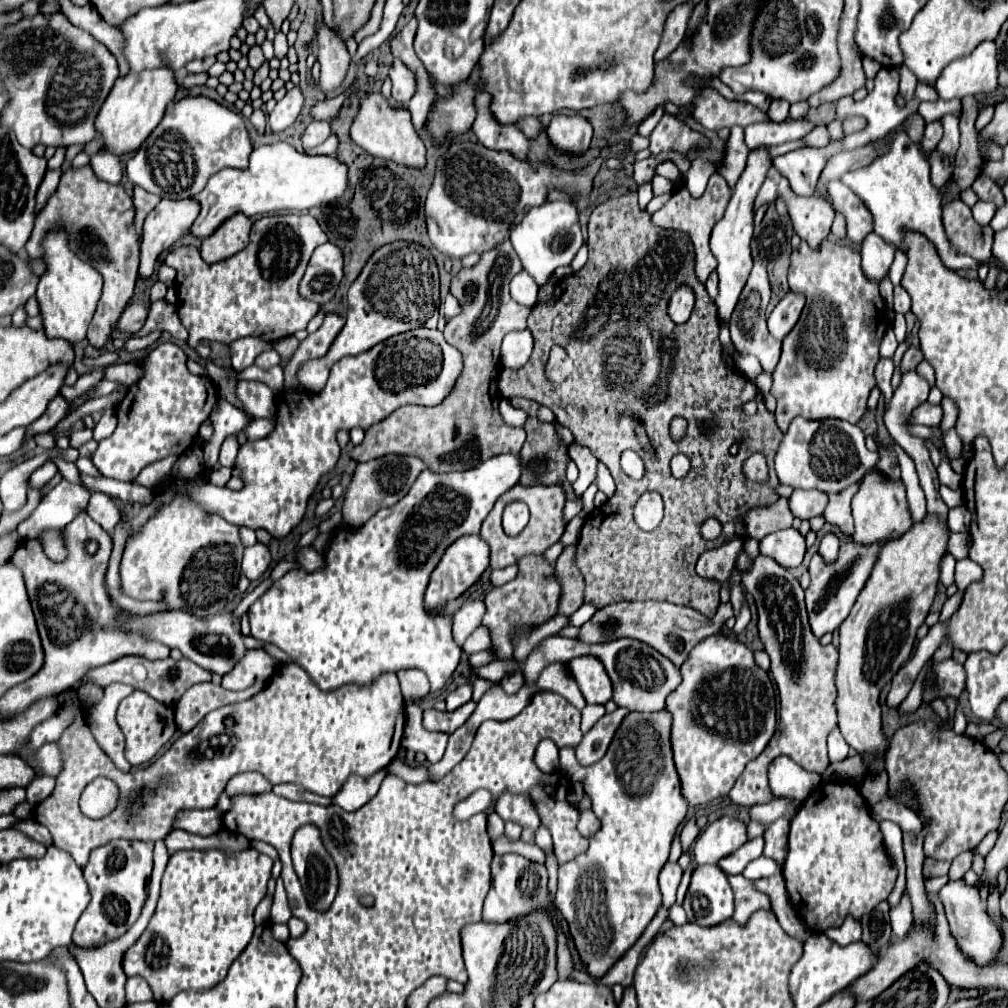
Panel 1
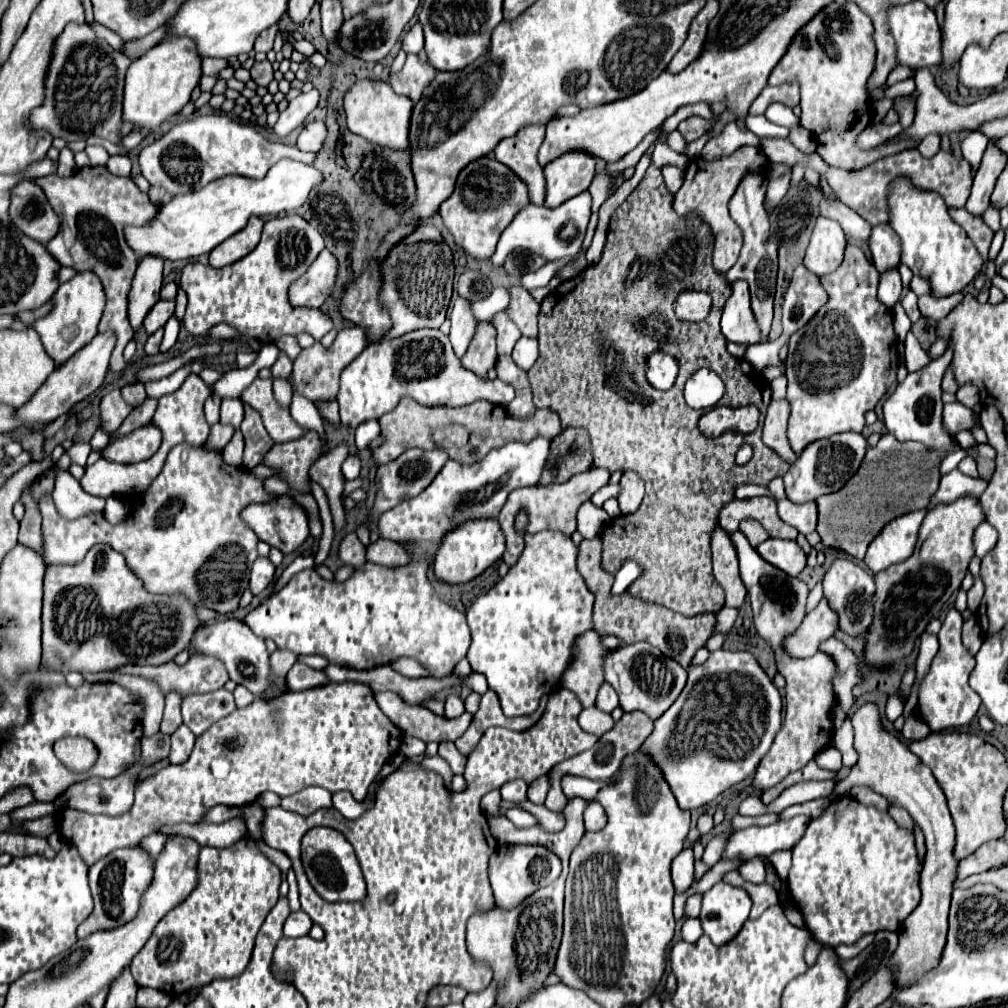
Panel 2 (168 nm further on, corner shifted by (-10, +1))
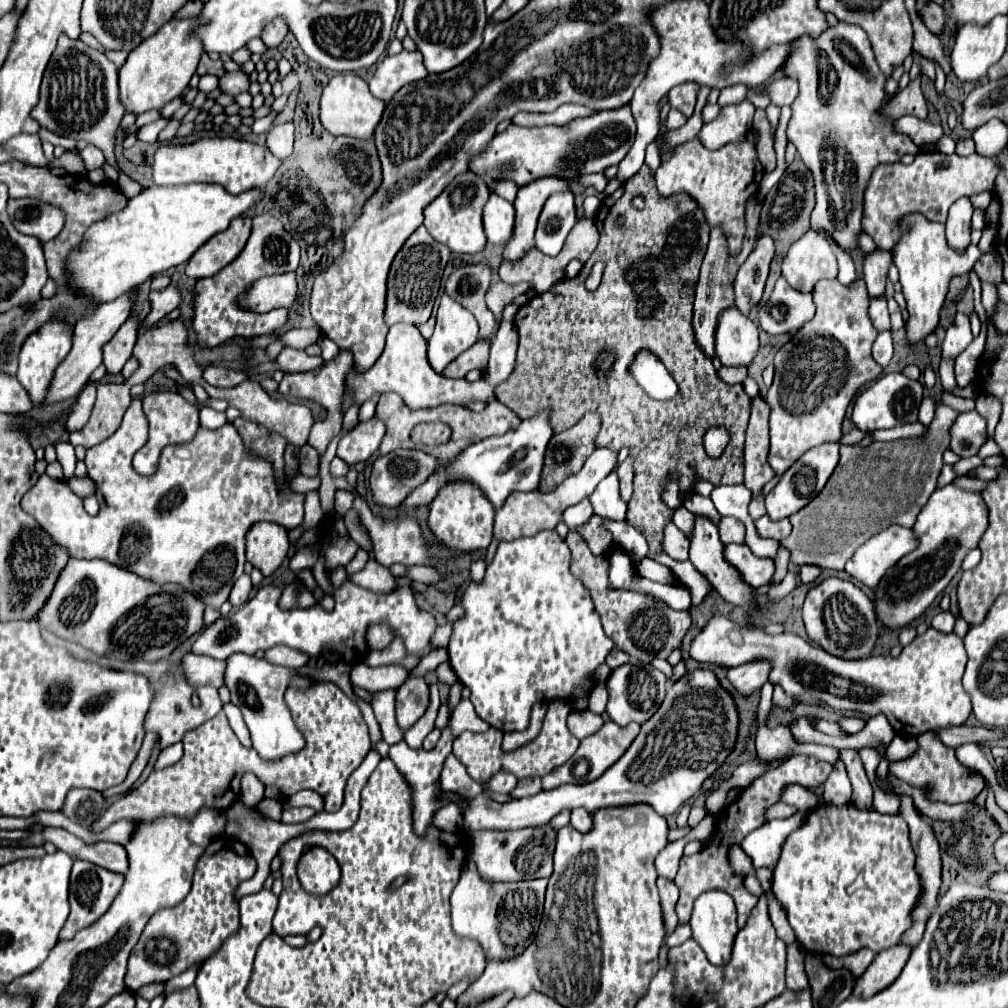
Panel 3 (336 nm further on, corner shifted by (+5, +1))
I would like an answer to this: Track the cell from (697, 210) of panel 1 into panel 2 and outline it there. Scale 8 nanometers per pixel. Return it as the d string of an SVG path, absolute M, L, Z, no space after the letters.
M742 147L738 151L734 151L730 157L722 157L718 161L704 161L702 157L696 157L690 167L686 169L684 175L684 185L680 187L680 191L674 197L674 211L680 217L686 215L696 215L702 221L706 221L712 229L714 235L714 251L712 251L712 263L716 271L726 271L730 269L740 253L742 247L742 231L740 227L732 221L730 213L728 213L728 201L734 195L740 179L744 177L744 171L762 171L766 169L766 155L764 151L760 151L760 147Z

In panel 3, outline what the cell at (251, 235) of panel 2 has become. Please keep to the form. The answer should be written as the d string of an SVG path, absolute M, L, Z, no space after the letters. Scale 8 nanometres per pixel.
M249 217L233 219L225 231L213 235L201 249L193 253L193 257L187 261L185 273L193 279L211 277L219 273L243 251L249 235L251 235L251 219Z

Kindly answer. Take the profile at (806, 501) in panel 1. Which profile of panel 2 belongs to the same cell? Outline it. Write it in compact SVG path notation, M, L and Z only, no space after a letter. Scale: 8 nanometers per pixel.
M788 499L778 501L778 515L792 527L796 527L800 533L808 535L816 529L818 523L818 507L816 501L808 503L792 503Z

